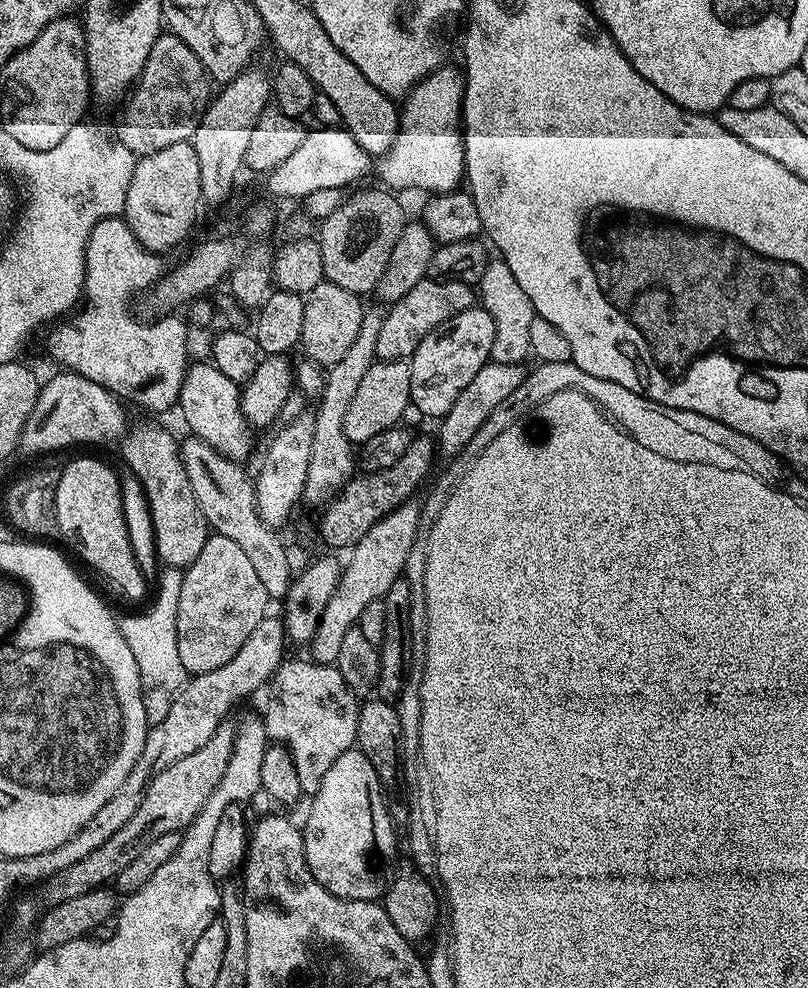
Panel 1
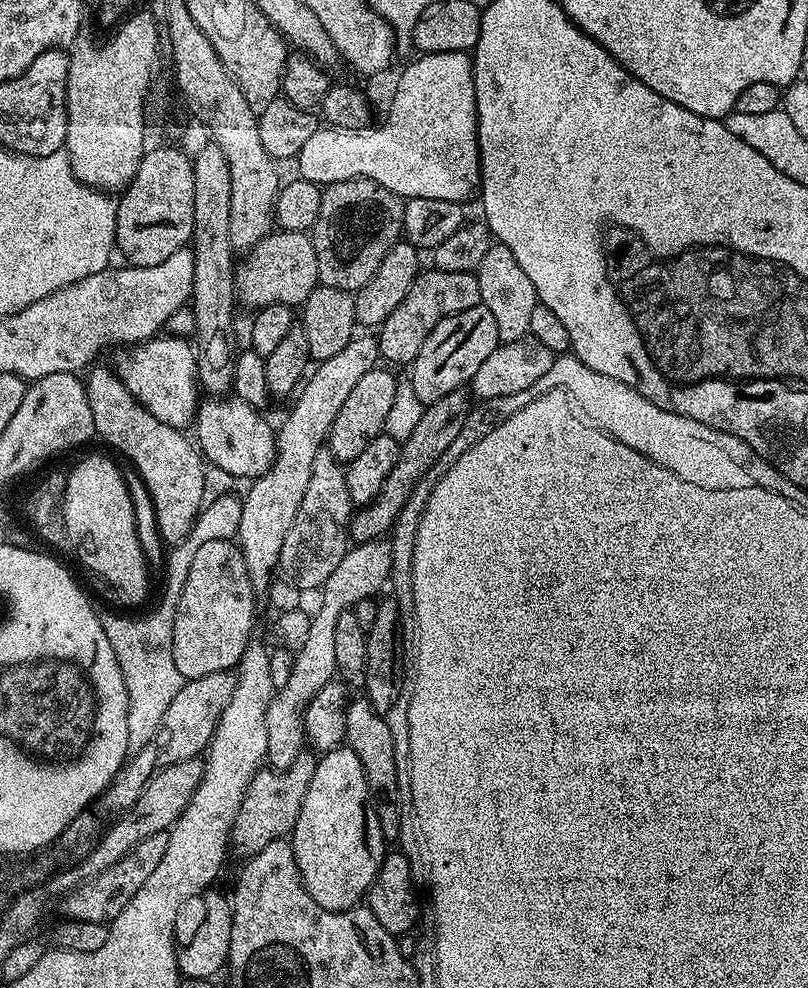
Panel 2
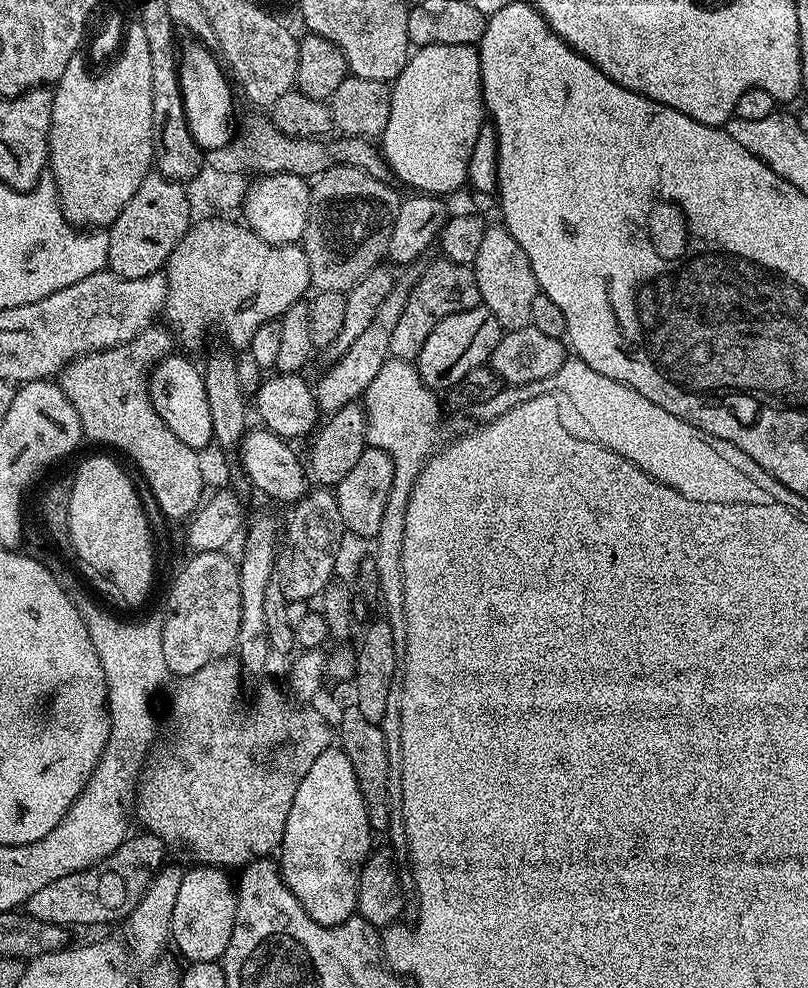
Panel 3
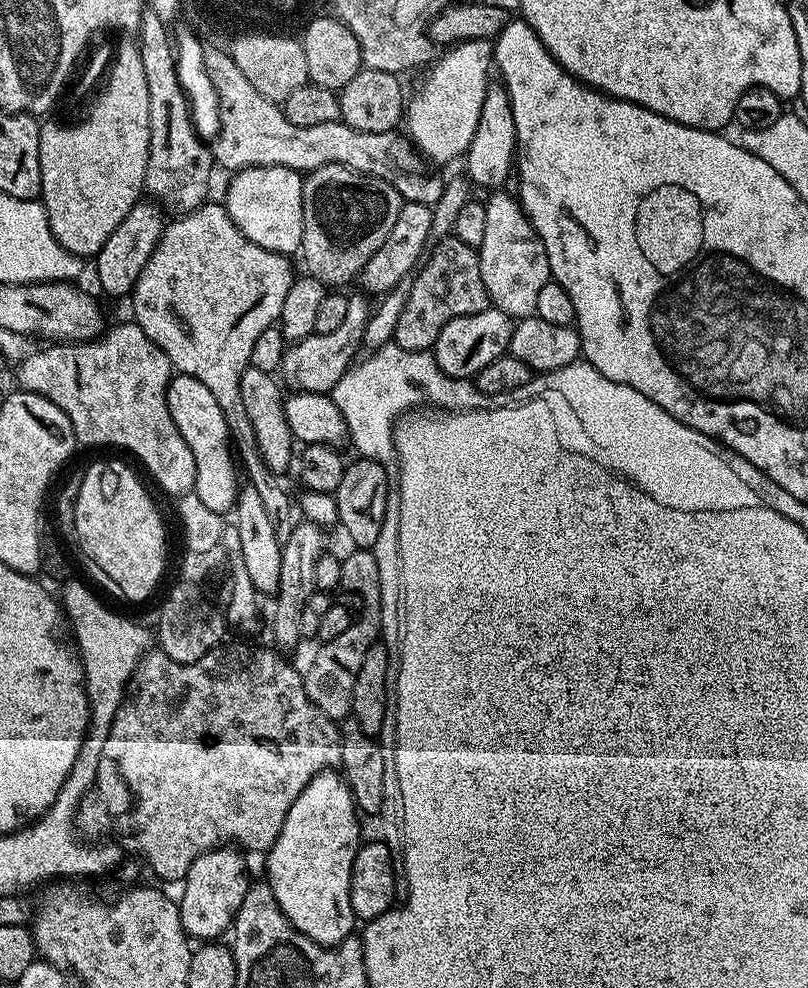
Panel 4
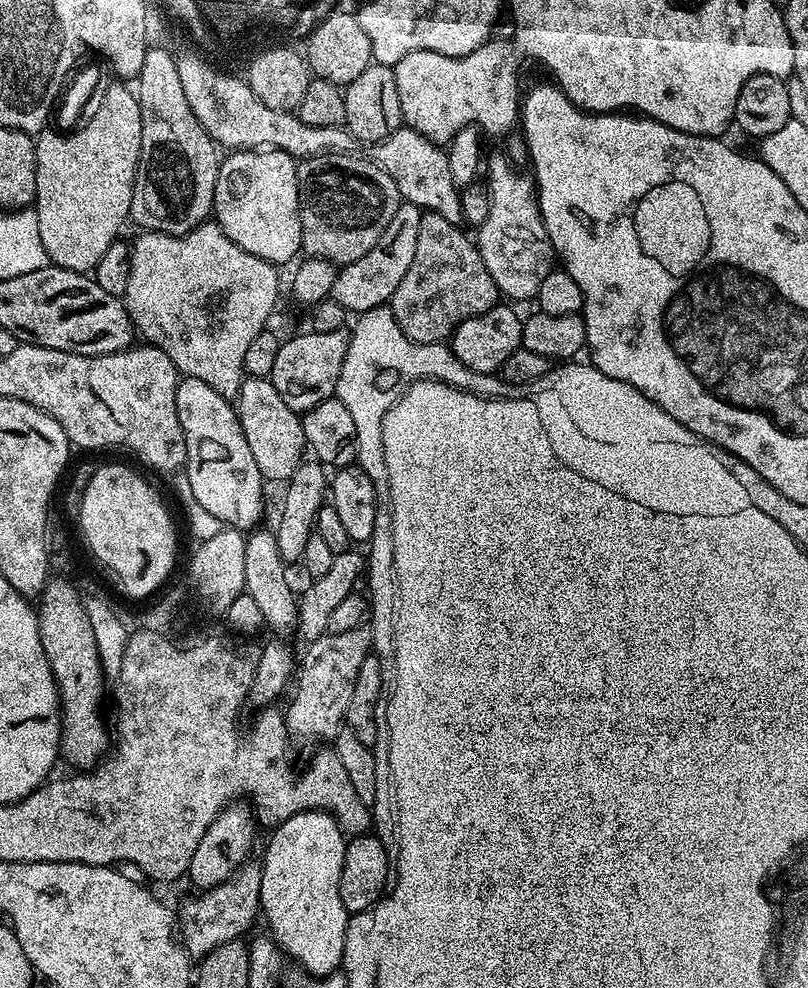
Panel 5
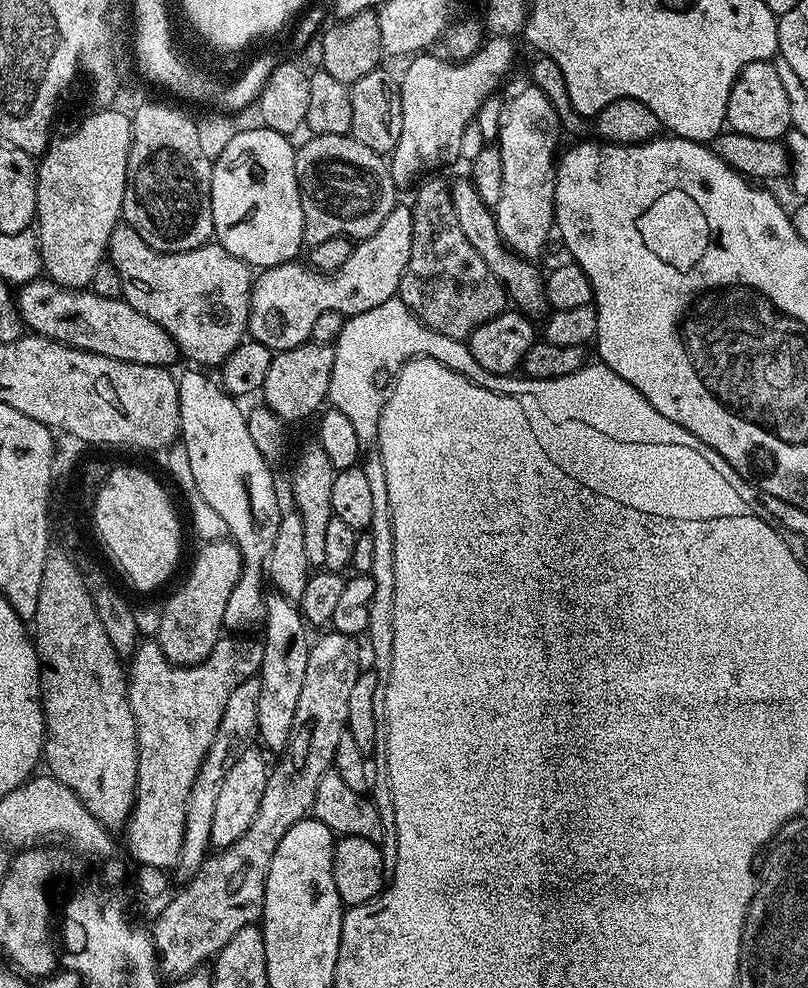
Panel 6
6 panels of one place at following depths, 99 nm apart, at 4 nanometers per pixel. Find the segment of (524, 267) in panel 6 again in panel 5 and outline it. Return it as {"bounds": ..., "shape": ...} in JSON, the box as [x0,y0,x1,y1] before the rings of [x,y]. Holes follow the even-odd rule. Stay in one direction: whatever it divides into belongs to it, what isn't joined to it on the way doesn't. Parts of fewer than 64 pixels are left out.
{"bounds":[370,126,464,224],"shape":[[[402,126],[394,134],[371,145],[370,158],[398,186],[401,201],[418,206],[421,210],[437,212],[446,222],[464,224],[460,188],[451,180],[447,151],[415,129]]]}

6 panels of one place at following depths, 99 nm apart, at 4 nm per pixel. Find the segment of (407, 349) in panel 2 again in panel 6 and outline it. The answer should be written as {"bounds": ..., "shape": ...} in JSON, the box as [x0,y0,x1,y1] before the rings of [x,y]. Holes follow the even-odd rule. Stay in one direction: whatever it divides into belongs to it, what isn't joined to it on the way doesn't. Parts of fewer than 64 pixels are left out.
{"bounds":[399,180,510,341],"shape":[[[428,180],[416,192],[416,204],[412,210],[412,241],[410,242],[410,262],[406,262],[406,270],[402,274],[399,298],[404,305],[419,316],[427,328],[434,329],[438,334],[446,334],[451,340],[467,341],[468,336],[478,326],[490,322],[498,314],[509,307],[510,301],[503,284],[493,272],[474,246],[462,234],[456,225],[456,215],[452,209],[452,200],[446,191],[446,184],[440,180]]]}

